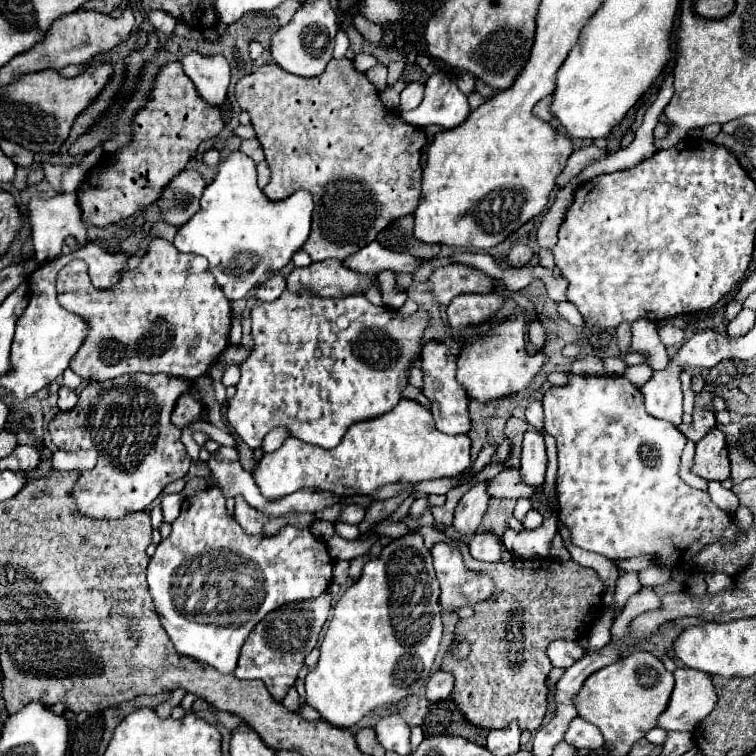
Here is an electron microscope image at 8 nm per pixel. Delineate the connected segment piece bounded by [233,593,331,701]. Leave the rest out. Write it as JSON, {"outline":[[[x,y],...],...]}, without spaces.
{"outline":[[[323,593],[321,597],[311,601],[297,601],[275,609],[263,621],[259,621],[257,627],[247,637],[241,649],[237,669],[233,673],[239,679],[261,679],[267,685],[269,693],[275,697],[275,701],[283,701],[287,689],[297,679],[305,655],[315,647],[321,627],[329,615],[329,609],[331,609],[329,593]]]}

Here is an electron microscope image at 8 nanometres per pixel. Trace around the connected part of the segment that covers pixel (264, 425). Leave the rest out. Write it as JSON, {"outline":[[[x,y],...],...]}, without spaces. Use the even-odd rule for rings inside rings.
{"outline":[[[301,289],[297,293],[285,291],[271,303],[257,303],[251,309],[251,321],[253,349],[241,363],[237,393],[227,403],[229,427],[251,449],[261,447],[263,437],[279,425],[307,443],[331,449],[341,441],[349,425],[379,417],[397,405],[401,391],[407,385],[407,367],[419,357],[421,337],[429,323],[429,315],[413,313],[409,319],[403,319],[397,311],[375,307],[365,295],[333,299]]]}

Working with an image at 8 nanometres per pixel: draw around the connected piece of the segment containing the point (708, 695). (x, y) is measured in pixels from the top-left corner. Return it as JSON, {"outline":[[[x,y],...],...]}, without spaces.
{"outline":[[[687,667],[677,669],[673,675],[675,689],[667,709],[657,719],[657,727],[667,731],[693,731],[717,703],[711,677]]]}

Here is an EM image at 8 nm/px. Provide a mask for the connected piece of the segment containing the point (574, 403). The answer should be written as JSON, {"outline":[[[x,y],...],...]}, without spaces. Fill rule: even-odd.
{"outline":[[[569,373],[569,383],[561,385],[561,387],[551,387],[545,391],[543,395],[543,409],[545,409],[545,431],[549,435],[555,437],[557,441],[557,453],[559,453],[559,471],[557,471],[557,495],[559,495],[559,521],[563,521],[569,531],[571,531],[571,541],[585,549],[585,551],[593,551],[599,555],[605,555],[607,559],[629,559],[635,555],[653,555],[657,557],[657,561],[669,569],[681,569],[681,571],[695,571],[693,567],[693,557],[709,543],[713,541],[731,541],[733,535],[737,533],[735,527],[735,519],[731,515],[727,515],[725,511],[721,511],[711,499],[707,491],[697,491],[693,487],[689,487],[687,483],[681,481],[679,477],[679,465],[681,465],[681,451],[685,445],[685,435],[671,425],[669,421],[657,419],[653,415],[649,415],[645,411],[643,405],[643,395],[639,391],[639,387],[635,387],[633,383],[629,383],[625,377],[611,377],[611,375],[573,375]]]}

